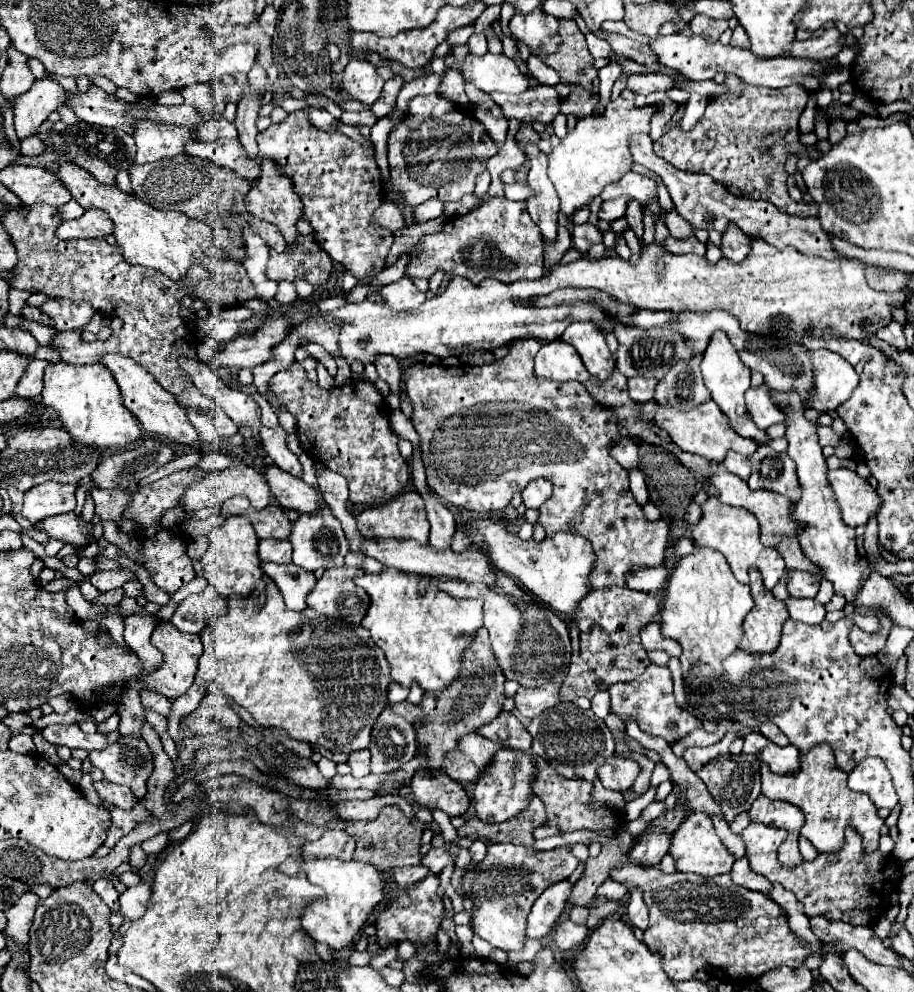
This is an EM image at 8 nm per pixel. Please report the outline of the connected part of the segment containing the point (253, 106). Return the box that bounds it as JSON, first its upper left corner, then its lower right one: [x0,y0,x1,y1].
[236,95,260,159]

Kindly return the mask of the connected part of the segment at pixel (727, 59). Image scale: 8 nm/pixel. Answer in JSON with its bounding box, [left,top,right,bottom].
[648,35,830,91]

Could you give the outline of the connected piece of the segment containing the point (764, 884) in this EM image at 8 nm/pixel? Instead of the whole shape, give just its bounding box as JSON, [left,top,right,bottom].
[730,857,772,895]

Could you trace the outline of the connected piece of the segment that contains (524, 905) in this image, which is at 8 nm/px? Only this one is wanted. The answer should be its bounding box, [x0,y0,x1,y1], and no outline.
[464,843,580,953]

